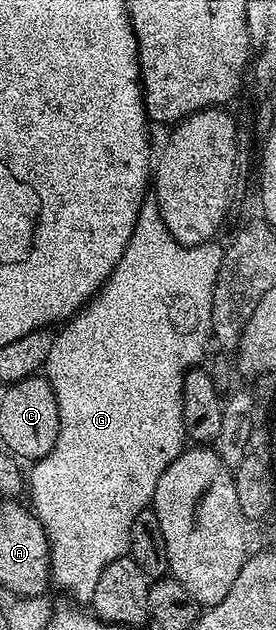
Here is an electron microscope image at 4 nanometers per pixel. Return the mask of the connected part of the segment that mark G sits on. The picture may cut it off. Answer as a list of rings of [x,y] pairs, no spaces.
[[[147,194],[142,200],[142,209],[136,218],[136,226],[132,230],[132,238],[120,258],[120,262],[114,267],[110,279],[102,285],[100,291],[93,297],[90,303],[81,309],[65,325],[61,333],[55,335],[52,342],[52,351],[46,359],[44,375],[50,381],[56,394],[56,406],[60,410],[60,434],[56,438],[56,446],[44,458],[33,461],[31,472],[28,472],[28,492],[30,488],[29,507],[32,509],[38,521],[44,526],[46,537],[50,543],[50,575],[66,592],[75,596],[73,599],[93,601],[96,582],[100,582],[100,574],[104,574],[104,566],[119,560],[127,555],[130,550],[130,531],[136,514],[140,514],[145,508],[151,507],[156,482],[160,482],[160,474],[168,470],[181,452],[187,447],[188,437],[184,430],[184,418],[182,417],[182,391],[184,390],[184,378],[191,368],[201,365],[202,355],[206,352],[206,343],[212,340],[210,323],[212,322],[212,294],[216,286],[218,271],[222,265],[223,245],[218,242],[197,244],[196,246],[184,246],[172,238],[168,226],[164,226],[164,218],[160,214],[158,200],[152,194]]]

